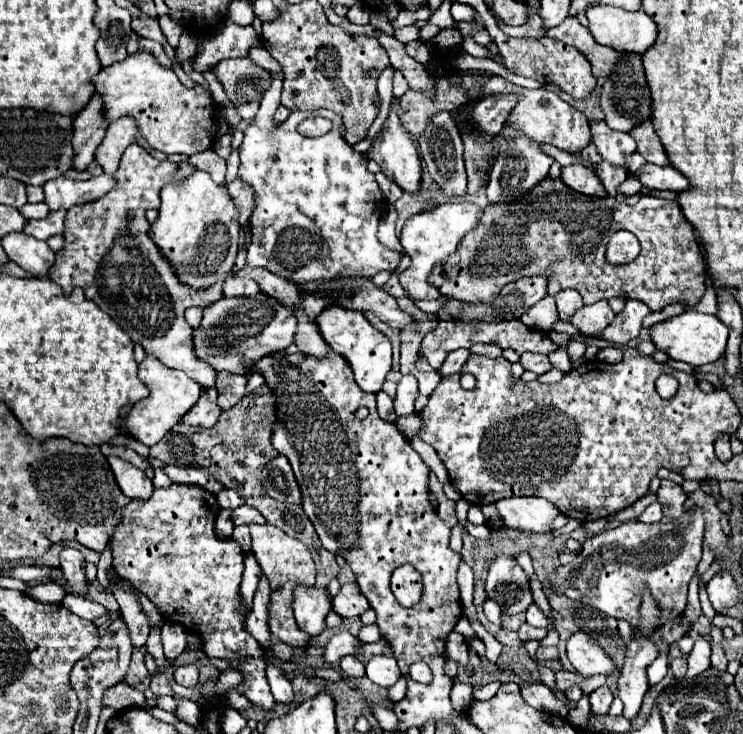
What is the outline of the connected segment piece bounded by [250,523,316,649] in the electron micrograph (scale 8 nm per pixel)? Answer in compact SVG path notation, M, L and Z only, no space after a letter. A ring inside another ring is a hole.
M264 523L264 525L250 525L250 535L252 535L252 553L258 561L258 565L264 571L264 577L270 583L270 607L268 607L268 627L270 633L280 639L282 643L298 643L298 647L308 647L308 643L312 641L310 635L306 635L306 631L302 631L296 625L294 613L292 613L292 591L298 583L304 585L314 585L314 577L316 577L316 563L310 555L310 549L286 535L284 531L280 531L278 527Z

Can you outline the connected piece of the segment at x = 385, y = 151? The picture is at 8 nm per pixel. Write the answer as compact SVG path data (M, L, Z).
M392 97L390 111L382 125L382 131L376 135L376 139L372 141L372 147L368 149L368 159L376 161L380 165L380 169L394 183L400 185L400 189L404 189L408 193L416 193L420 189L420 155L412 141L412 135L406 131L406 127L402 127L402 121L398 119L398 103L400 103L400 99Z

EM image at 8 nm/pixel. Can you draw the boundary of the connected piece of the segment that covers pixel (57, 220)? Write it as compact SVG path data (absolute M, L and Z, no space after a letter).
M58 209L58 211L50 213L46 219L28 221L28 225L24 227L24 233L32 235L36 239L48 239L52 235L62 235L64 227L66 227L64 223L66 223L66 209Z

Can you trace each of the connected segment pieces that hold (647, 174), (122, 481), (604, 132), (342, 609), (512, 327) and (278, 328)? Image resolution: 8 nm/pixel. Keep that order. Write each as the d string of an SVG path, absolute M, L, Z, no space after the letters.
M646 163L642 169L636 171L636 175L640 177L642 185L648 189L668 189L674 193L682 193L690 187L690 181L670 165L658 167L658 165Z
M108 457L108 463L112 467L112 473L116 477L120 491L128 499L150 499L154 487L152 487L152 481L144 475L144 471L126 463L120 457Z
M604 121L592 123L592 141L596 143L598 153L602 155L604 161L624 169L626 169L626 161L636 151L636 141L632 139L632 135L612 131Z
M342 585L342 589L338 591L338 595L334 597L332 609L340 615L340 617L356 617L362 615L368 609L368 601L362 595L362 591L358 589L358 585Z
M512 319L512 321L500 321L500 323L454 323L454 321L440 321L438 327L434 331L430 331L420 345L422 355L428 359L428 363L432 365L432 369L440 369L446 355L454 349L460 347L470 347L474 343L496 343L502 349L514 349L516 353L524 353L524 351L534 351L534 353L544 353L548 355L550 351L556 351L556 345L550 341L550 337L546 333L540 333L536 329L526 327L520 319Z
M258 293L256 297L224 297L204 309L200 329L194 329L196 355L210 363L216 371L246 373L246 367L260 357L282 351L294 343L298 319L278 299Z

